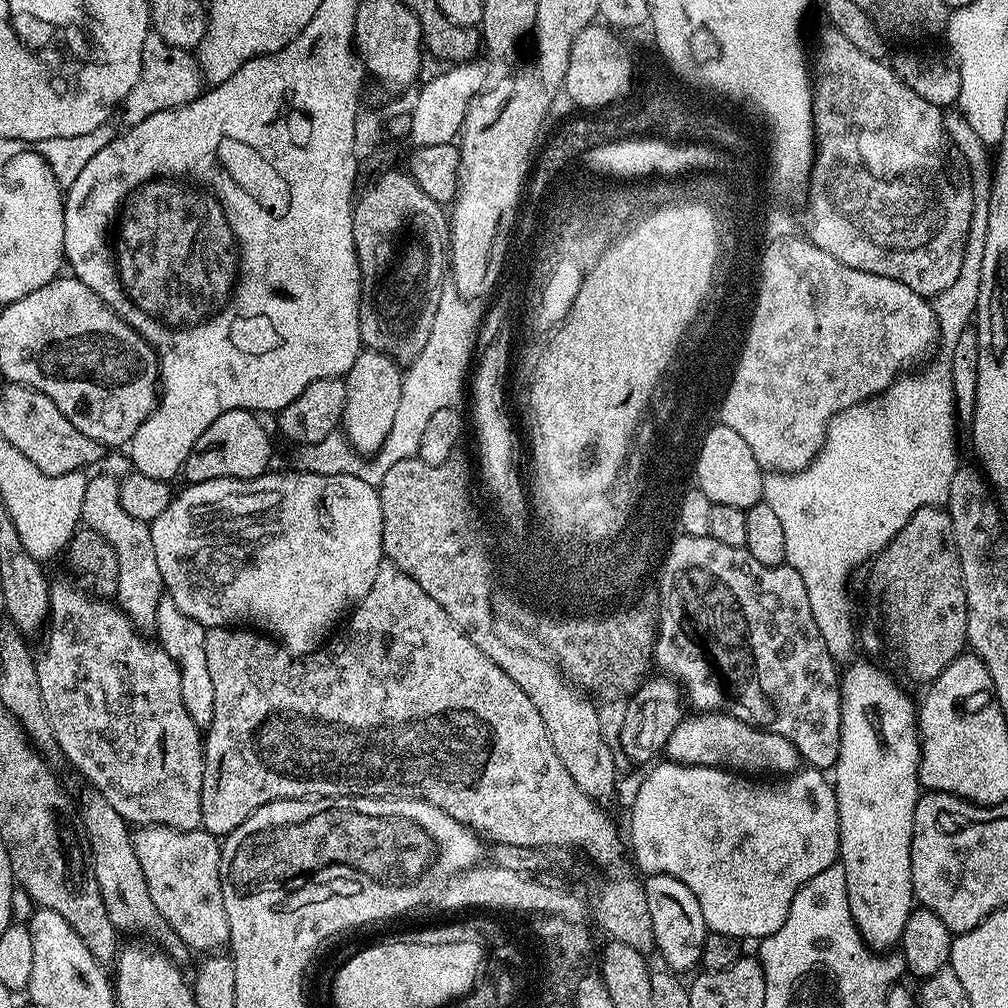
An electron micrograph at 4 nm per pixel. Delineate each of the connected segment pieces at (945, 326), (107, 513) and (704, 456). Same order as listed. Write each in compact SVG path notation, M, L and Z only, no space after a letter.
M952 110L945 115L944 129L953 149L962 157L972 181L972 217L968 231L968 245L962 258L962 270L958 272L958 279L954 282L954 286L950 286L950 290L942 290L942 294L938 294L931 301L936 321L940 324L940 340L943 343L946 342L945 345L951 346L958 342L962 330L969 328L978 306L978 290L982 286L982 257L986 254L988 203L992 193L993 175L990 173L989 149L982 142L982 138L978 138L976 131L970 127L970 122L966 122L966 118L960 115L959 111Z
M93 475L89 479L82 501L80 519L83 527L100 532L106 538L106 542L114 546L114 554L118 554L118 586L114 597L115 603L137 628L151 629L156 622L158 602L161 596L165 595L162 570L158 570L151 527L143 524L138 518L130 518L130 514L122 510L117 477Z
M716 422L708 428L700 442L700 451L696 454L697 482L701 490L713 504L738 506L745 510L761 503L764 494L765 469L760 467L758 458L754 458L750 446L742 434L730 430L730 426Z

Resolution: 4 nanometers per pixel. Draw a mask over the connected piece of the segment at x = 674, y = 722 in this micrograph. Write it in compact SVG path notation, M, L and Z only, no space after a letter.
M665 676L647 679L625 703L618 739L623 752L636 762L646 762L667 747L670 735L684 719L684 696L678 682Z

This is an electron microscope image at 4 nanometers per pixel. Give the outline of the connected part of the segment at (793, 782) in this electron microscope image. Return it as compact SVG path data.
M663 762L644 781L640 784L640 789L636 792L636 801L632 804L632 844L630 840L630 852L636 855L636 864L644 871L644 874L653 876L669 876L670 878L678 878L678 882L682 882L682 886L686 886L686 890L690 890L690 894L694 894L698 898L698 906L702 906L702 918L706 918L706 926L709 932L717 932L718 934L726 934L743 938L745 941L759 941L761 938L774 934L778 930L778 926L782 926L782 922L786 922L786 914L790 914L790 902L794 902L794 894L798 894L798 890L806 882L810 882L810 878L814 878L814 874L822 874L822 870L826 870L831 864L837 863L840 855L840 823L838 822L838 802L836 801L836 789L833 781L828 780L823 771L817 770L811 766L805 767L803 770L797 770L787 778L780 778L777 784L759 784L759 779L749 778L744 774L737 774L727 768L707 768L706 766L698 766L697 764L681 764L679 762Z

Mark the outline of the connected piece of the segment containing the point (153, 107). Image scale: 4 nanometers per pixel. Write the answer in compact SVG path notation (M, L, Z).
M150 30L142 44L142 73L120 110L122 124L132 127L144 122L152 114L186 105L196 100L203 90L204 79L199 61L187 49L170 46L160 35Z

